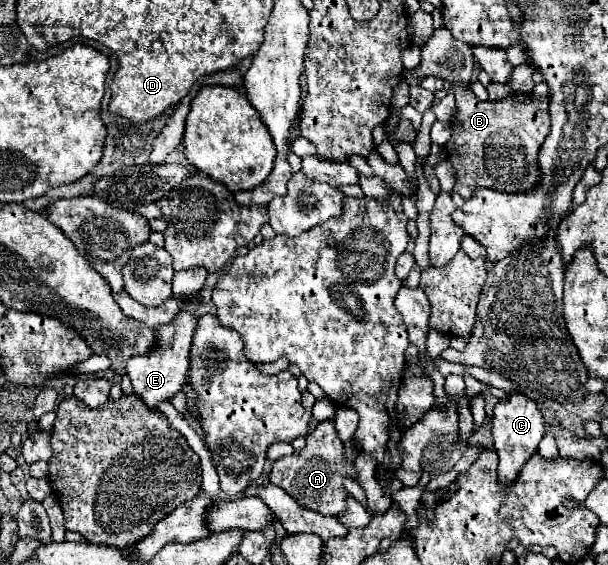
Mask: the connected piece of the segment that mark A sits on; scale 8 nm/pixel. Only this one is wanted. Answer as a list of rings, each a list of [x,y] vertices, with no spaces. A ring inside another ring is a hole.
[[[322,421],[306,437],[306,447],[302,451],[294,451],[292,455],[282,457],[272,465],[270,481],[282,487],[290,497],[294,497],[306,509],[318,511],[322,515],[340,515],[346,509],[344,501],[346,491],[342,487],[342,477],[352,475],[346,471],[354,471],[354,467],[344,463],[342,441],[334,429],[334,421]]]

